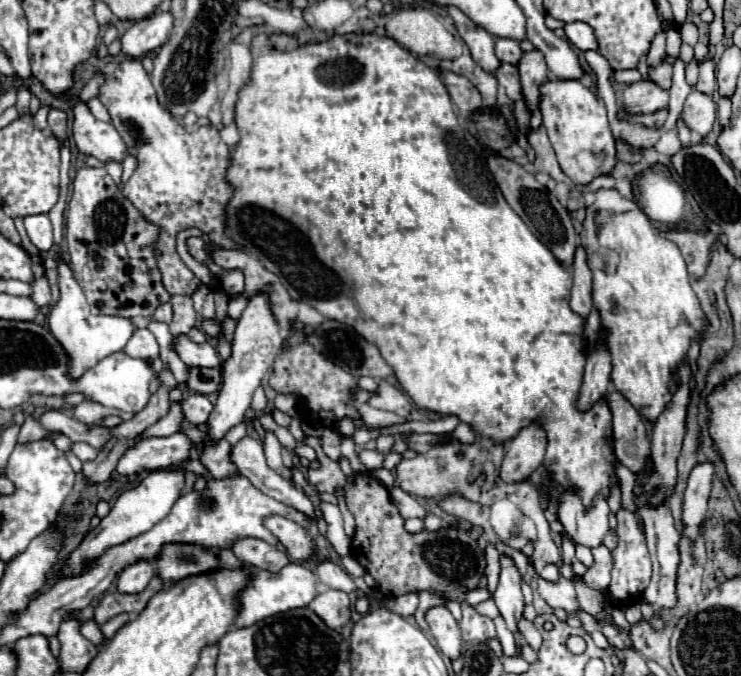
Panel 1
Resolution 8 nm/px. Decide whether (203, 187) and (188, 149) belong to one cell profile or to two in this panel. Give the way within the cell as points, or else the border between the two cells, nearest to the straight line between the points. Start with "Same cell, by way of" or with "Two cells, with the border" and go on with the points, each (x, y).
Same cell, by way of (183, 174)

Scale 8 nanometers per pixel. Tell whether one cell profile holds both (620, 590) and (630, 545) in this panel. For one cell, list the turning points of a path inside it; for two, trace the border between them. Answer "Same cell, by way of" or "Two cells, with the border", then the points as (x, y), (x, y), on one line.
Same cell, by way of (623, 584)

